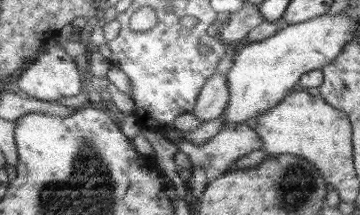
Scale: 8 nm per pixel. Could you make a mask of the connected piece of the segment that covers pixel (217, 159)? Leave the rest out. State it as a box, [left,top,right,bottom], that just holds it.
[177,123,261,181]

